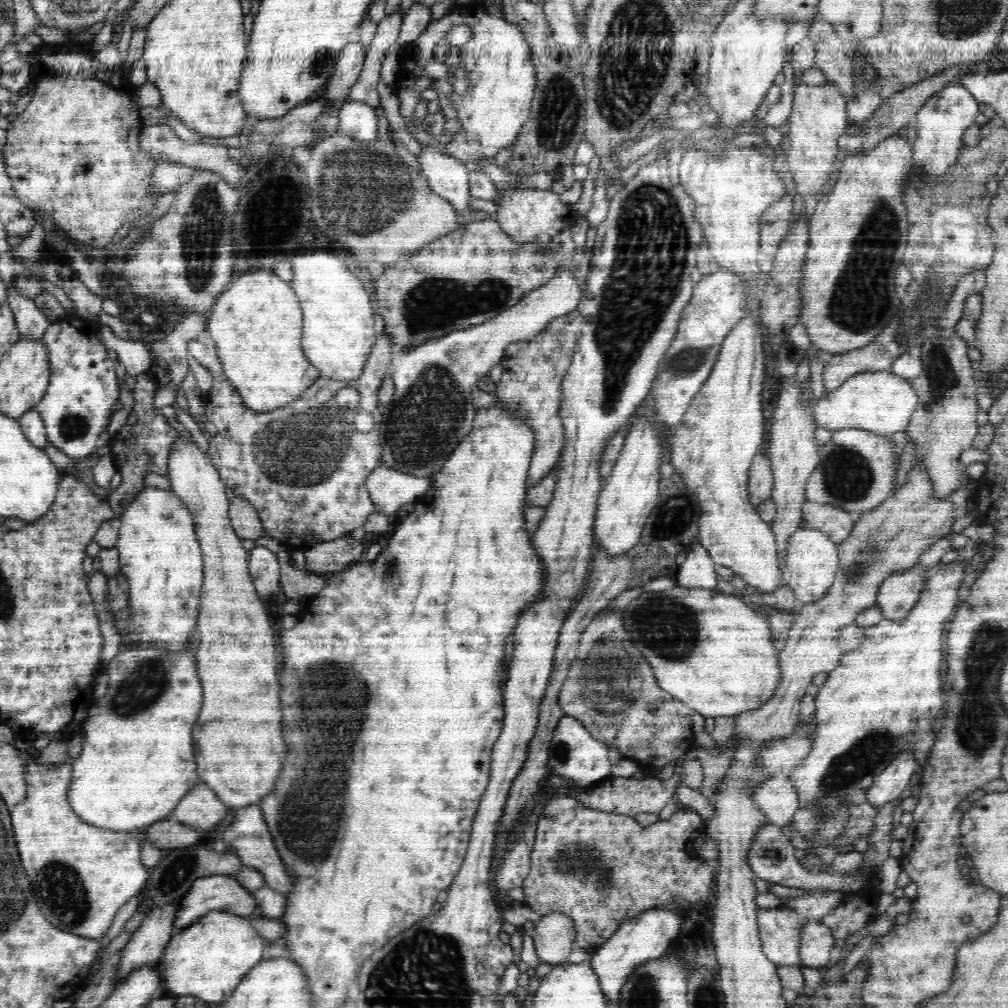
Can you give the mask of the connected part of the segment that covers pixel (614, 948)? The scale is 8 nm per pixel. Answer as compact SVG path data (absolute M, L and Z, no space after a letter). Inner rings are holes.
M652 908L632 920L624 920L620 928L603 945L591 952L591 967L598 977L600 988L608 1002L614 1002L620 998L620 988L626 984L628 976L640 964L656 960L672 948L682 923L681 910Z

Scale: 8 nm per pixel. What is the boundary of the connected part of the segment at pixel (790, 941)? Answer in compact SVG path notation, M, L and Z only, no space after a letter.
M780 906L774 909L759 909L756 914L758 936L764 954L780 965L802 966L799 959L802 916L793 909Z

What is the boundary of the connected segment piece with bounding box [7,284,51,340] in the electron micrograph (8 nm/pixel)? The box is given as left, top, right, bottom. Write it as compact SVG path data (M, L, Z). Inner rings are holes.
M13 284L8 286L8 304L13 310L19 338L41 340L51 325L42 310L36 307L33 299L22 296Z

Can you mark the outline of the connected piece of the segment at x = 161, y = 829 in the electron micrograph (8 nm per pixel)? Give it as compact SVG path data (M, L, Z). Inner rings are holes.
M166 818L152 823L143 831L147 838L156 848L177 849L180 847L193 846L199 839L199 831L191 826L182 824L174 818Z

